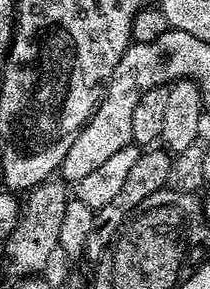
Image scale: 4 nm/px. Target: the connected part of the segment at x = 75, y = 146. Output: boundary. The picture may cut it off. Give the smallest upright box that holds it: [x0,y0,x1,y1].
[61,38,164,184]

